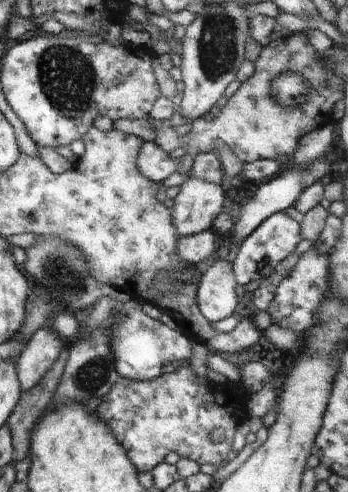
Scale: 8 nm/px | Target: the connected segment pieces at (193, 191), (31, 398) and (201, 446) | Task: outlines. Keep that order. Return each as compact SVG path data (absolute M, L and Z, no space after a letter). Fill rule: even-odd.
M185 178L174 198L173 225L180 237L211 228L226 200L222 186L200 178Z
M62 350L60 358L46 374L43 374L40 382L36 383L32 390L29 392L20 390L20 400L16 402L6 422L10 428L14 462L20 462L28 455L32 426L36 424L40 414L51 405L51 400L64 374L66 360L68 360L68 350Z
M183 362L171 367L154 380L121 378L102 399L96 413L100 416L100 420L104 420L110 426L112 436L116 436L118 444L128 452L128 458L134 463L138 473L151 472L156 465L164 463L164 458L169 452L176 452L182 458L188 458L200 466L202 464L218 466L225 464L232 457L236 426L245 418L250 418L246 414L248 396L241 382L239 387L231 384L218 386L212 384L210 380L208 384L202 384L202 377L192 370L188 362ZM214 428L222 428L226 432L224 440L220 442L212 440Z

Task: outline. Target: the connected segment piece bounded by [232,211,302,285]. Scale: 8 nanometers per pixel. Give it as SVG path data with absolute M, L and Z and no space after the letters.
M280 211L269 216L240 244L240 250L233 261L232 270L237 284L248 284L254 280L268 278L276 270L276 266L290 256L301 241L300 224Z

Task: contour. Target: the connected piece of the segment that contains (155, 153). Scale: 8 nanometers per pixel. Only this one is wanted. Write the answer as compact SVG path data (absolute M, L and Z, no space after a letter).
M144 143L136 158L136 168L152 182L162 182L182 166L181 158L172 158L156 144Z

